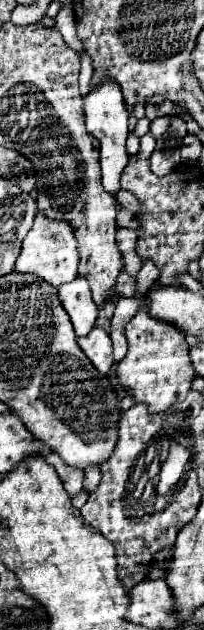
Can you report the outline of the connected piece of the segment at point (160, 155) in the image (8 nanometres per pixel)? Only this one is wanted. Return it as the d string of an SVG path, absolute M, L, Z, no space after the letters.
M175 116L171 128L157 140L155 152L149 158L149 168L153 170L153 174L157 174L157 178L163 178L165 174L169 174L169 170L181 164L181 146L185 136L187 136L185 120Z

